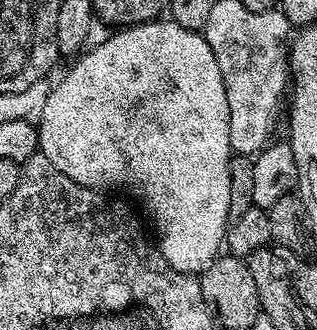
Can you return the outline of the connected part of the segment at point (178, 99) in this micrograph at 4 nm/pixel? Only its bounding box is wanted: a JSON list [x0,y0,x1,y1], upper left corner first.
[36,20,232,276]

